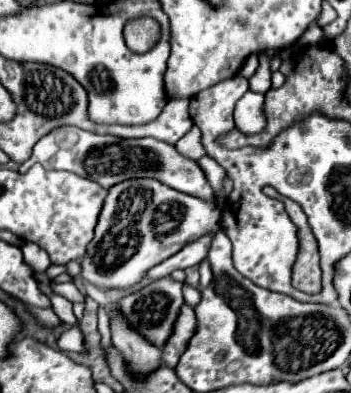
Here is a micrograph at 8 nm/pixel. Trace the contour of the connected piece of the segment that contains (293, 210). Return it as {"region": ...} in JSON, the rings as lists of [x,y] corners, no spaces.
{"region":[[[287,197],[283,199],[283,203],[291,221],[299,227],[299,239],[301,239],[299,257],[293,269],[293,285],[297,289],[303,289],[305,293],[317,293],[321,287],[321,267],[319,267],[319,253],[317,253],[313,233],[309,231],[309,225],[303,217],[301,207]]]}

